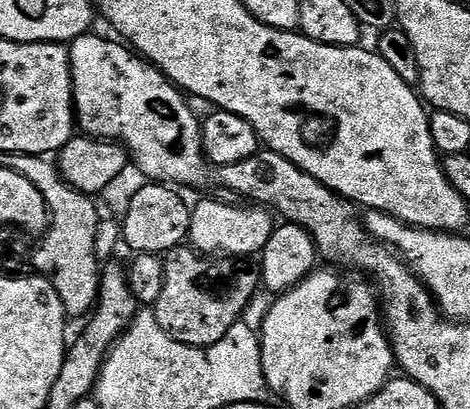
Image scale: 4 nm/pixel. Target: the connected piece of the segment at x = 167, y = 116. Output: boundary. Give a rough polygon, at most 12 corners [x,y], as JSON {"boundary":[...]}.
{"boundary":[[96,32],[68,47],[76,125],[154,183],[203,185],[202,119]]}

